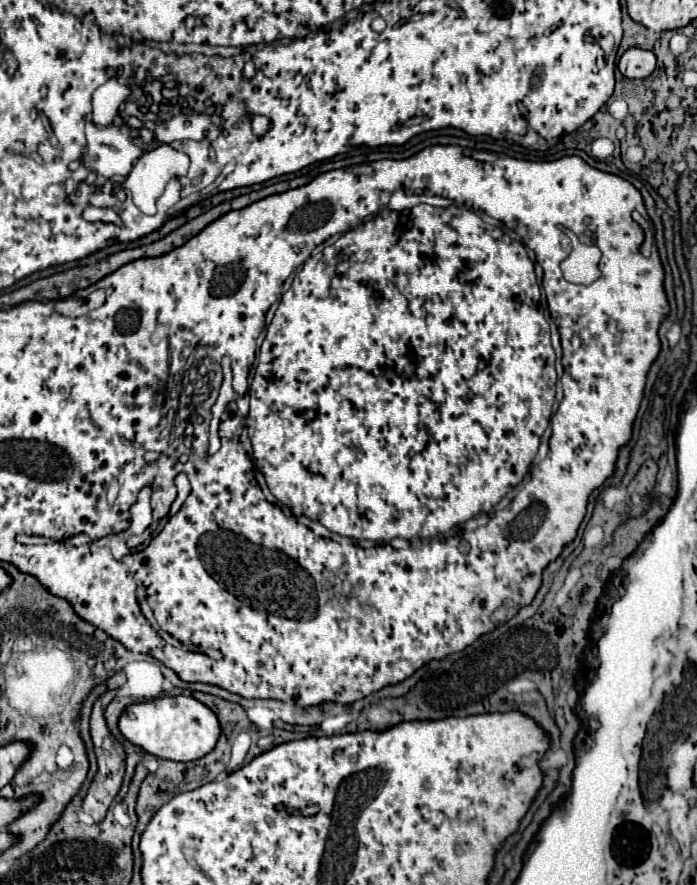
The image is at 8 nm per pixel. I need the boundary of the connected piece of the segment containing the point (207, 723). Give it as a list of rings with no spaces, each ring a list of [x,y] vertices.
[[[163,696],[131,704],[119,718],[119,730],[129,742],[141,746],[145,752],[175,762],[203,758],[215,748],[215,740],[219,740],[219,720],[215,712],[191,696]]]

